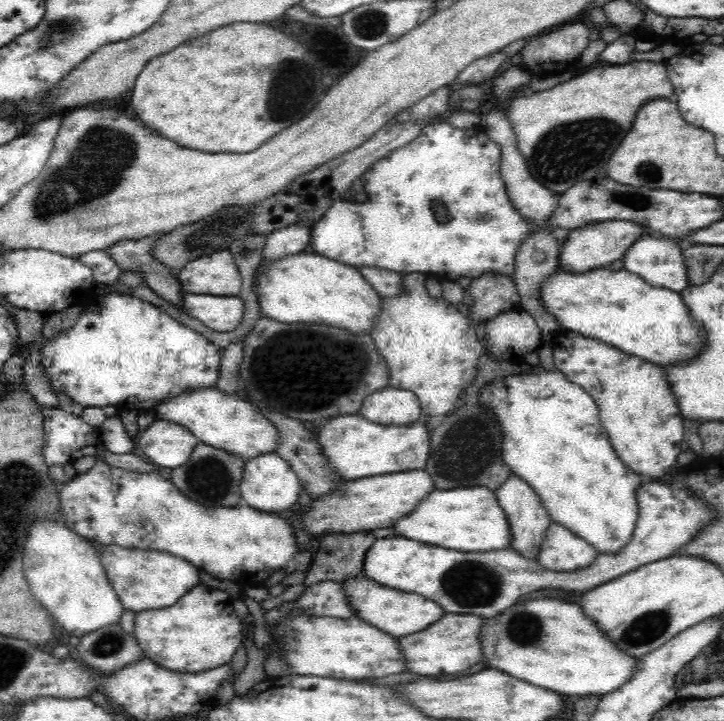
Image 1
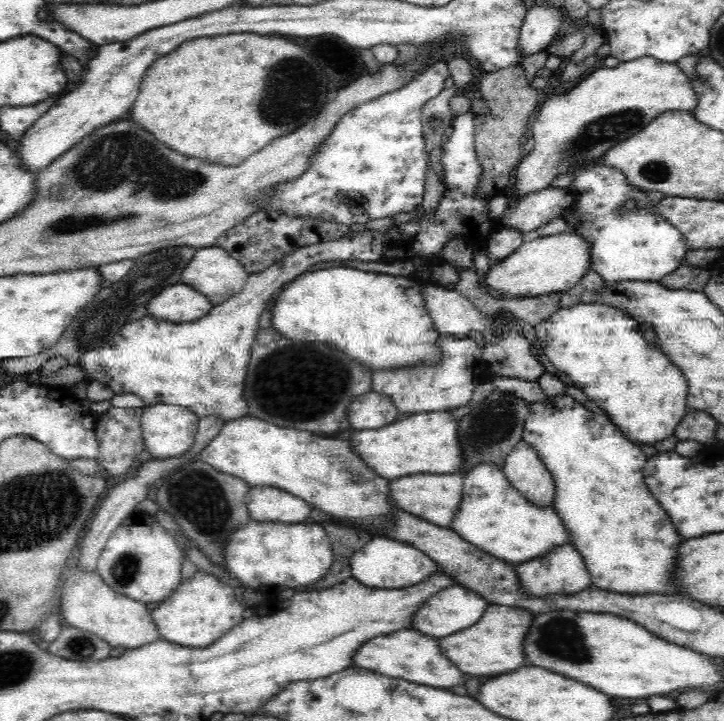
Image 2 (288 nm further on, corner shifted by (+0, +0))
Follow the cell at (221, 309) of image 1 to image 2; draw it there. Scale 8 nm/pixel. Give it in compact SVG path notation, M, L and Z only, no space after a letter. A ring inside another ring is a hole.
M176 284L162 290L146 304L148 316L154 316L156 320L168 320L174 324L196 322L208 316L212 308L214 304L206 294L184 284Z

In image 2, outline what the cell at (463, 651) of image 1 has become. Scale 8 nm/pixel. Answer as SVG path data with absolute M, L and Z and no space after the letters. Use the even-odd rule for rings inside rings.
M488 604L484 608L484 614L478 618L474 626L462 628L462 632L442 638L440 650L450 662L454 662L464 674L470 676L492 676L504 674L504 670L516 670L524 666L524 662L520 662L524 660L522 638L530 626L530 618L532 618L530 610Z

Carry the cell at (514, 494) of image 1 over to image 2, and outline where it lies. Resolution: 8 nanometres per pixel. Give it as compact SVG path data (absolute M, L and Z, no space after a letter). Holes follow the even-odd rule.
M526 442L516 444L502 470L510 486L532 506L550 508L554 504L556 486L552 474L542 466L540 458Z

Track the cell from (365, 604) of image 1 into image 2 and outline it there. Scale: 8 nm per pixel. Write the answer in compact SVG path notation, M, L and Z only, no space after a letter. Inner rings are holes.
M448 586L434 596L426 598L414 616L414 630L430 636L444 638L452 630L462 630L478 622L490 602L462 586Z

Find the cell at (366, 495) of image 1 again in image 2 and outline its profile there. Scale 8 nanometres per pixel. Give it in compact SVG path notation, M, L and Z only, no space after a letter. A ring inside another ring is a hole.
M414 474L398 478L390 484L390 494L396 502L396 508L402 508L404 512L410 512L446 530L452 524L452 510L456 510L456 502L460 502L460 490L462 490L460 474Z

